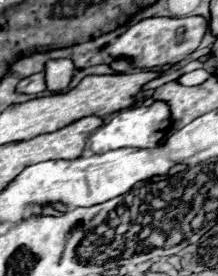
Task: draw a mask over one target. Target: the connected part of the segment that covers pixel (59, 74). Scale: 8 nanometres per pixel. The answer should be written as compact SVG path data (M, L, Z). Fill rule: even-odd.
M52 59L48 61L46 69L44 69L44 79L46 79L46 87L52 93L60 93L64 89L68 89L68 83L74 75L74 63L70 59Z

